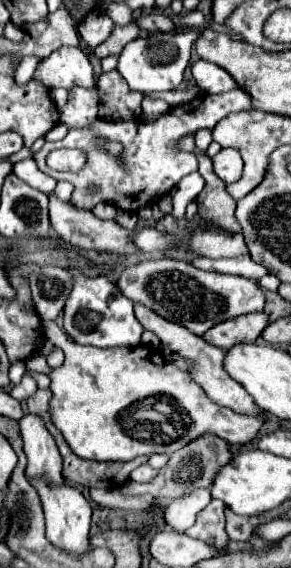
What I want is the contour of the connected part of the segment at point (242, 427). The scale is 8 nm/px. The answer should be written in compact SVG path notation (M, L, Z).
M45 322L45 336L65 352L65 362L59 368L49 368L46 358L33 356L25 360L29 370L43 372L51 378L51 422L59 428L65 442L73 452L85 452L87 460L119 460L127 462L137 456L151 454L173 454L175 450L187 446L205 434L223 438L227 444L249 444L255 440L261 428L259 418L245 418L229 408L215 404L205 390L191 378L189 372L179 370L175 364L165 362L163 354L149 346L137 348L97 348L83 346L71 340L55 322Z

